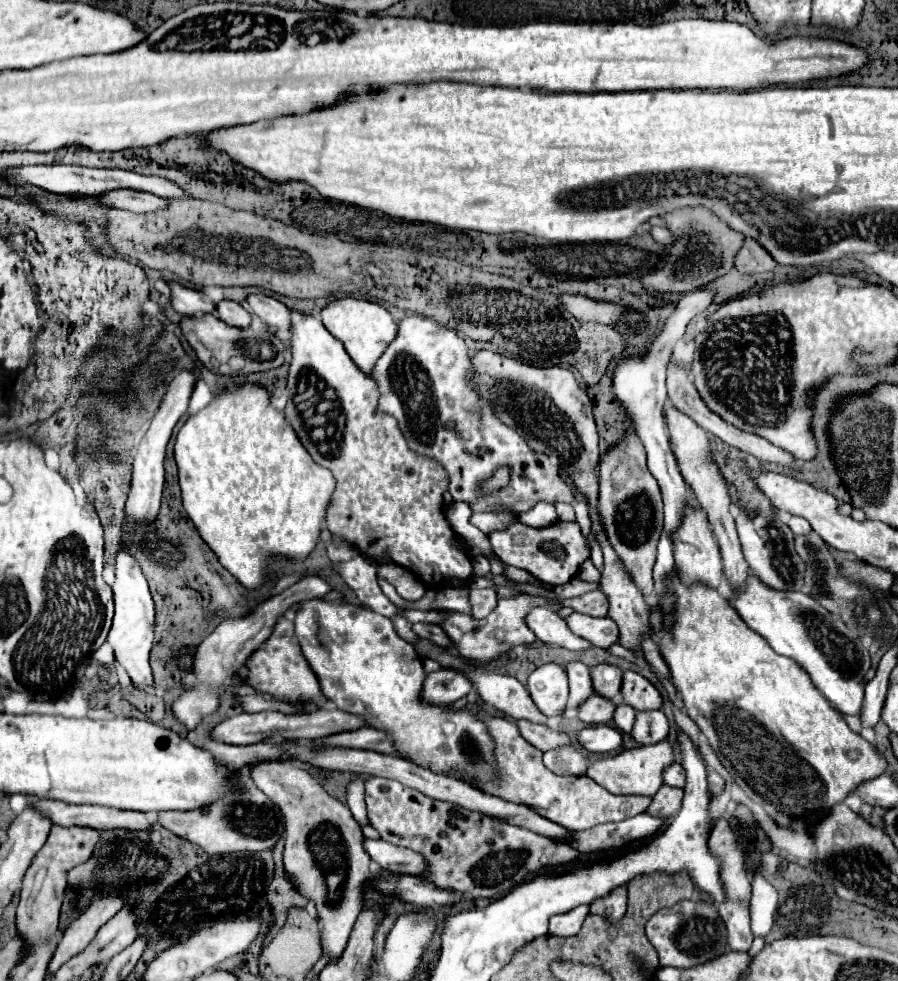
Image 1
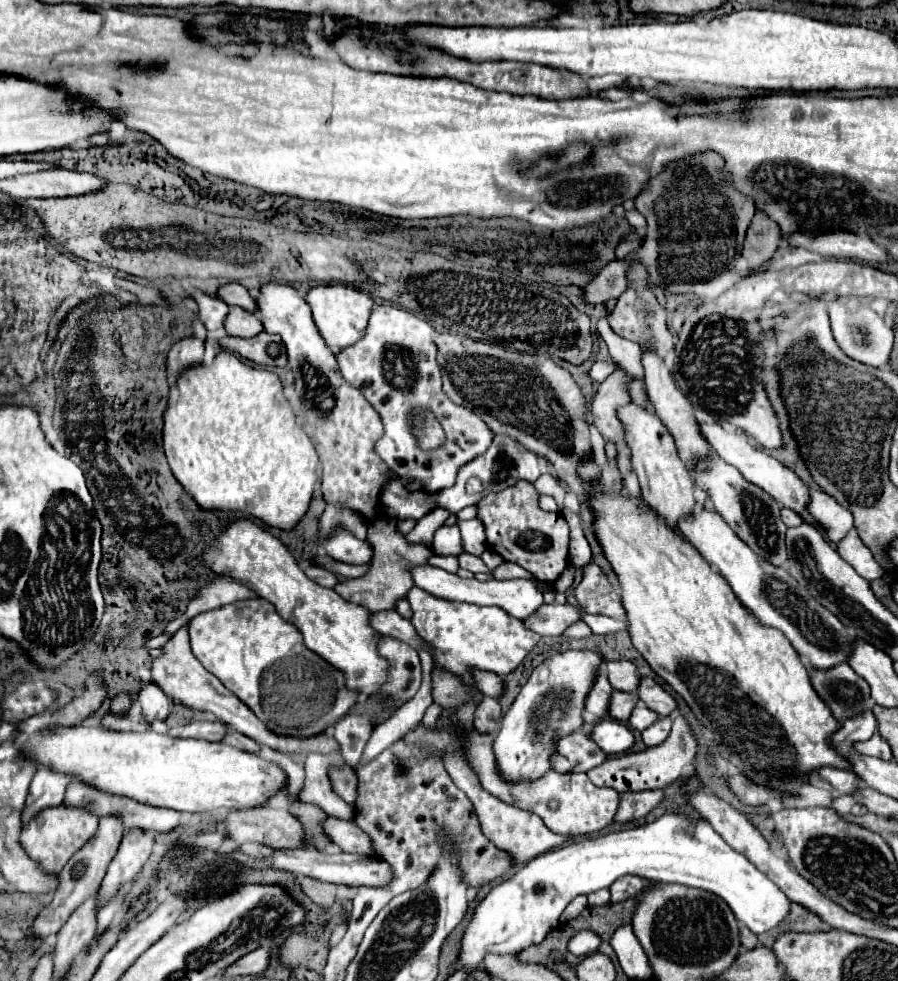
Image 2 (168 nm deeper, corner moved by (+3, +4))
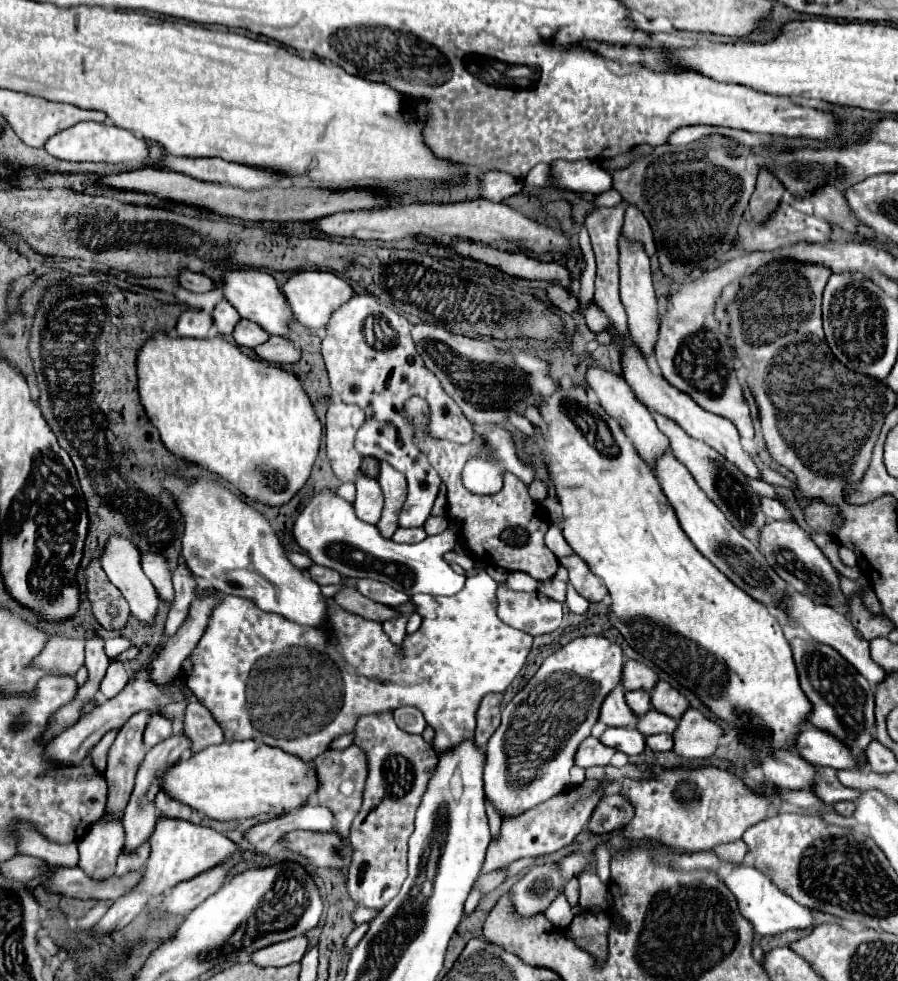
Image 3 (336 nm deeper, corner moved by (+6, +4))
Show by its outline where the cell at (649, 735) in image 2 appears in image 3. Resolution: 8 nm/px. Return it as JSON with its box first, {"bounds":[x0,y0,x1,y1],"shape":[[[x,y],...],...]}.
{"bounds":[646,734,674,752],"shape":[[[654,734],[654,736],[646,736],[646,746],[654,752],[668,752],[672,750],[674,738],[670,734]]]}

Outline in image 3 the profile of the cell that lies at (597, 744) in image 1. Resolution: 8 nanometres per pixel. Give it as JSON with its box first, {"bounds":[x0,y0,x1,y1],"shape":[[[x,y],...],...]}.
{"bounds":[602,728,644,756],"shape":[[[608,728],[602,738],[602,744],[612,746],[628,756],[638,756],[644,750],[644,736],[638,730],[628,730],[628,728]]]}

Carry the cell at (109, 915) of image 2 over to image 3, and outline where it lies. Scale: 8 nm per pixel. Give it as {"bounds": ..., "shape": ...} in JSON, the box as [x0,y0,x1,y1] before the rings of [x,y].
{"bounds":[116,842,150,876],"shape":[[[148,842],[142,844],[142,848],[138,848],[138,852],[120,852],[118,862],[116,862],[116,874],[122,876],[122,874],[126,874],[126,872],[130,872],[130,870],[142,868],[142,866],[146,864],[148,856],[150,856],[150,846],[148,846]]]}

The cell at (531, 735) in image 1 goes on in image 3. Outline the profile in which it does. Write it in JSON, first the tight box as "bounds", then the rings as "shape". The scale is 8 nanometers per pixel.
{"bounds":[576,736,614,768],"shape":[[[588,736],[578,752],[576,752],[576,766],[580,768],[588,768],[588,766],[606,766],[610,764],[610,758],[614,756],[614,748],[610,746],[604,746],[598,738],[594,736]]]}

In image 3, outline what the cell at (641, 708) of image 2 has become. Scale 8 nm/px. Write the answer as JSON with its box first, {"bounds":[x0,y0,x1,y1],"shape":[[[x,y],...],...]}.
{"bounds":[636,710,678,736],"shape":[[[650,710],[646,716],[642,716],[638,720],[638,726],[636,726],[636,730],[642,732],[644,736],[660,734],[660,732],[672,734],[676,728],[678,728],[678,720],[674,720],[674,718],[666,716],[666,714],[660,714],[656,710]]]}

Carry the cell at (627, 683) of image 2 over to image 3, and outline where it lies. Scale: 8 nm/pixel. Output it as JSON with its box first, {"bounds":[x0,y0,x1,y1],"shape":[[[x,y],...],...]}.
{"bounds":[622,660,658,692],"shape":[[[628,660],[624,664],[622,686],[626,690],[646,690],[646,692],[652,692],[656,682],[658,682],[658,674],[652,668],[648,668],[646,664],[636,662],[636,660]]]}

